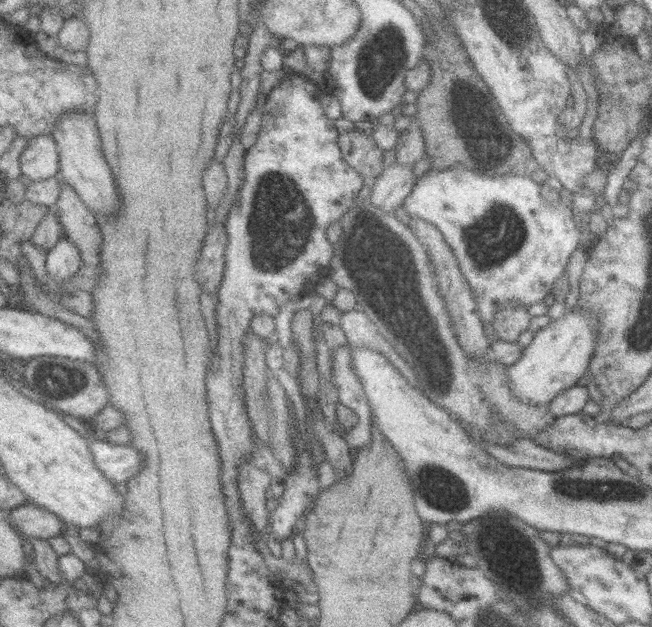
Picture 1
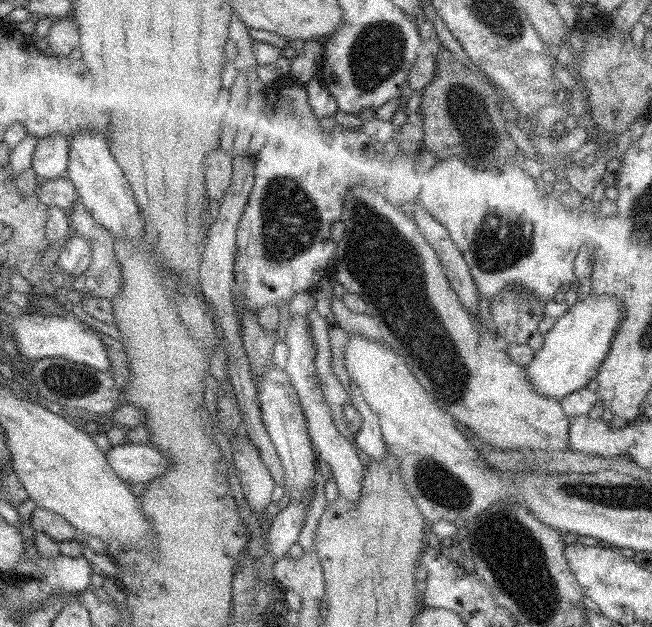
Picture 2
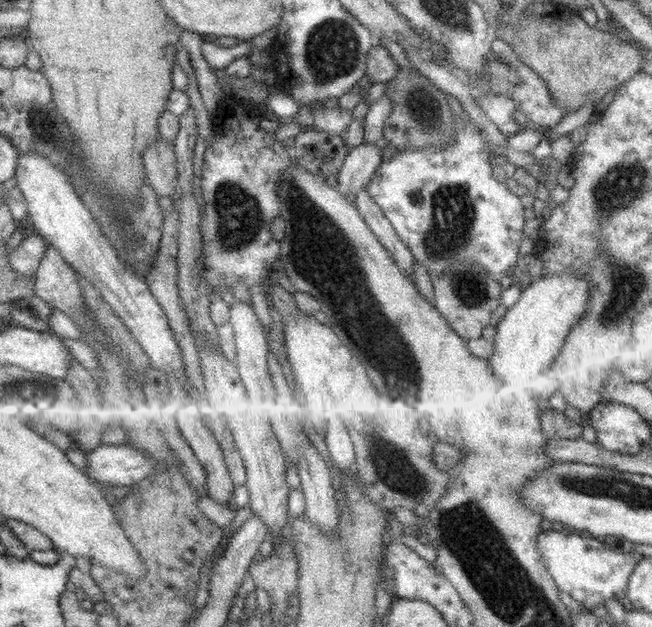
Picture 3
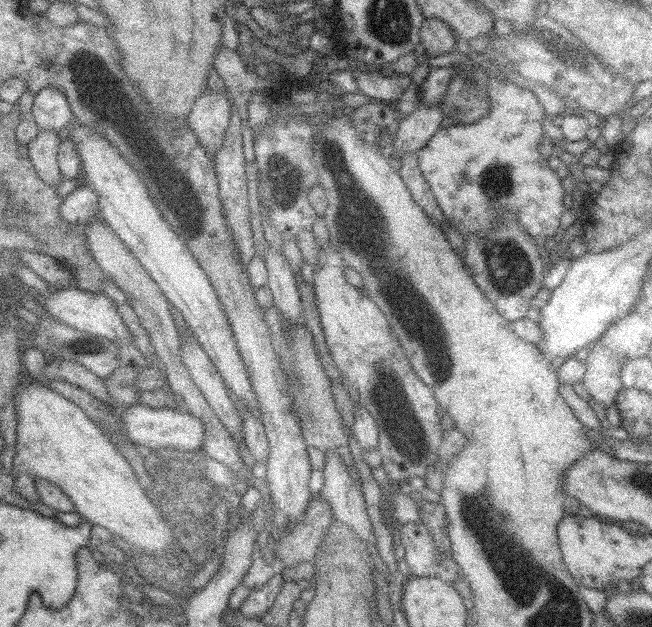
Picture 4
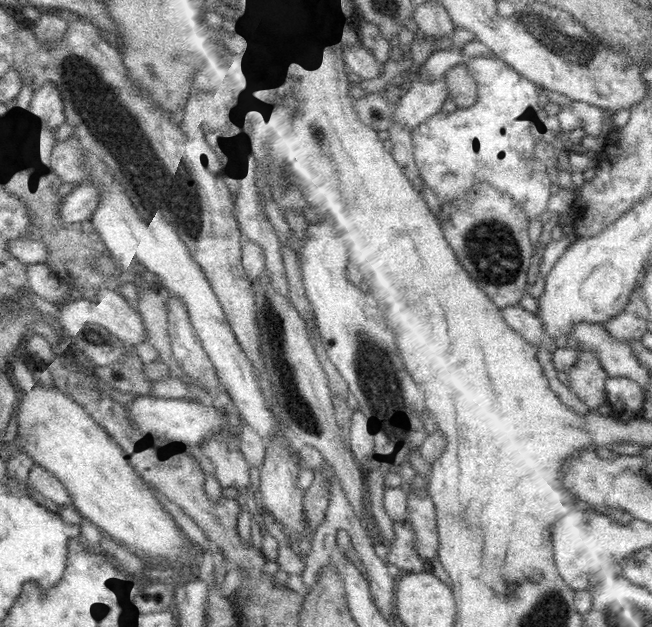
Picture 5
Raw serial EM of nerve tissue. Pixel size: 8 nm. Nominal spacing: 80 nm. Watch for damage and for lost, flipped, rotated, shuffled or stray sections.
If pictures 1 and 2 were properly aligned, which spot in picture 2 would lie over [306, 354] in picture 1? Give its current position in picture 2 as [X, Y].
[313, 356]

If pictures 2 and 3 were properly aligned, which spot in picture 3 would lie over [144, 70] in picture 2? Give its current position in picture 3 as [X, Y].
[97, 78]

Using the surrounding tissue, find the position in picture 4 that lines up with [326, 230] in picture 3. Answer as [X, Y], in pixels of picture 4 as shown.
[370, 202]

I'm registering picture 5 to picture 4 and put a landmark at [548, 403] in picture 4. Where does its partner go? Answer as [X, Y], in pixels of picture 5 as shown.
[535, 391]

